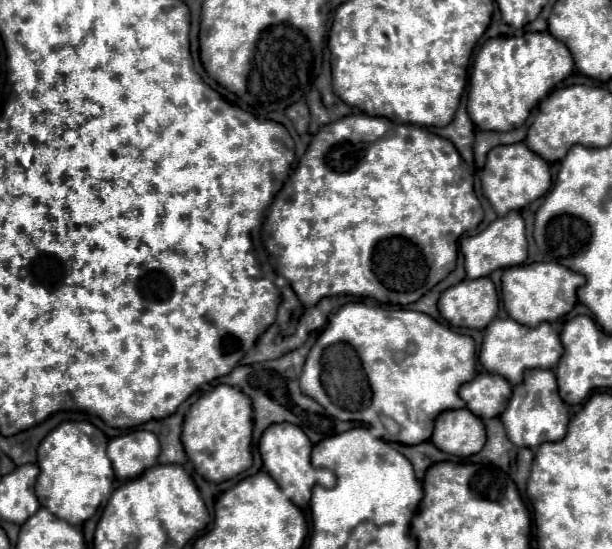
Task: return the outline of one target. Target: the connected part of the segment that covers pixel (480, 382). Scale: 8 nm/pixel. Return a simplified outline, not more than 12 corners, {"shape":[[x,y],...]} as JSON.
{"shape":[[482,371],[460,387],[474,415],[490,419],[504,411],[512,385]]}

